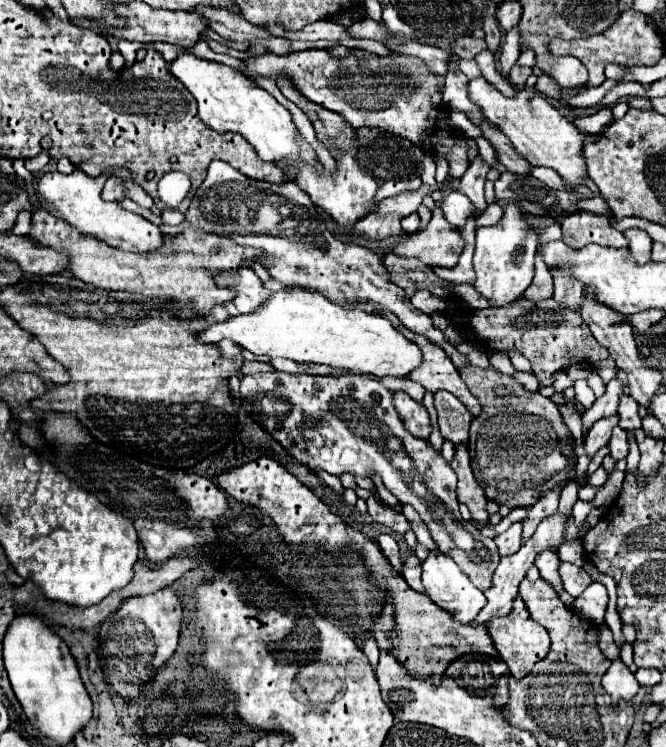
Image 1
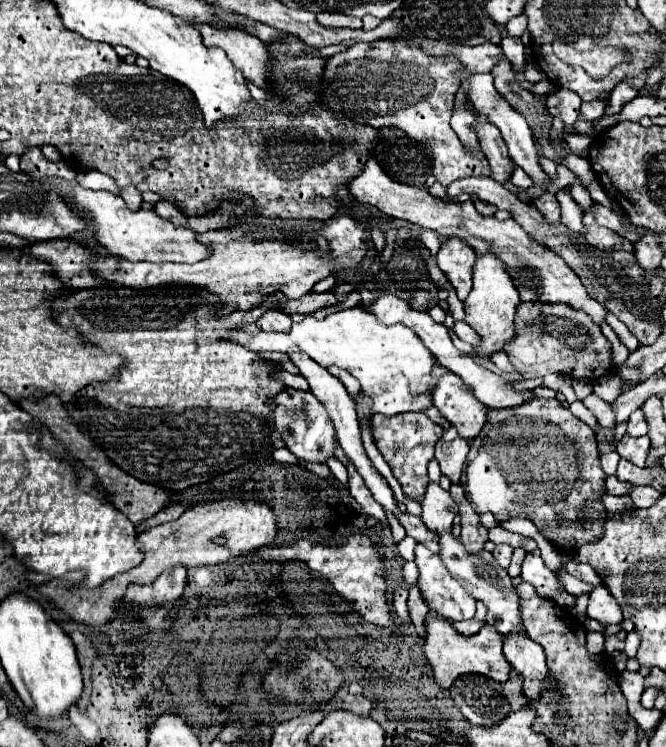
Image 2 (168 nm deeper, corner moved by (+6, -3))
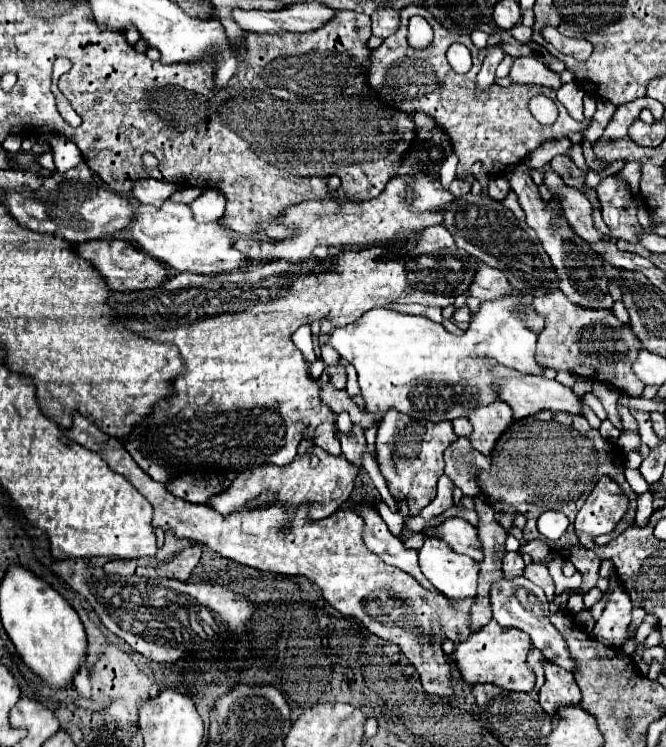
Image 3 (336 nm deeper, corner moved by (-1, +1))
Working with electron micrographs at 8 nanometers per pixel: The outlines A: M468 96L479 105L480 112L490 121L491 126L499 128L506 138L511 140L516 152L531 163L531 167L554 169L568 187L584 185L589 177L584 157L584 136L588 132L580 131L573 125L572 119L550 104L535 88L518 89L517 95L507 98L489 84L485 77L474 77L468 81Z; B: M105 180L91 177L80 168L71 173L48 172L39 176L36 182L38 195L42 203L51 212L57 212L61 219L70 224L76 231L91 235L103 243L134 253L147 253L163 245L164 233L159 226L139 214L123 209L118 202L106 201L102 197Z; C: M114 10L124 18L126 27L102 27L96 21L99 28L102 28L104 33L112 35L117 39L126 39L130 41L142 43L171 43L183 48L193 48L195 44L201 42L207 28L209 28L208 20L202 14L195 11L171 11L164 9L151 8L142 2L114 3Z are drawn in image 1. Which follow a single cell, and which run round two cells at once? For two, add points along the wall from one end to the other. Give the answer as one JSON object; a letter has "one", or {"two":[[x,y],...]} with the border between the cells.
{"A":"one","B":"one","C":"one"}

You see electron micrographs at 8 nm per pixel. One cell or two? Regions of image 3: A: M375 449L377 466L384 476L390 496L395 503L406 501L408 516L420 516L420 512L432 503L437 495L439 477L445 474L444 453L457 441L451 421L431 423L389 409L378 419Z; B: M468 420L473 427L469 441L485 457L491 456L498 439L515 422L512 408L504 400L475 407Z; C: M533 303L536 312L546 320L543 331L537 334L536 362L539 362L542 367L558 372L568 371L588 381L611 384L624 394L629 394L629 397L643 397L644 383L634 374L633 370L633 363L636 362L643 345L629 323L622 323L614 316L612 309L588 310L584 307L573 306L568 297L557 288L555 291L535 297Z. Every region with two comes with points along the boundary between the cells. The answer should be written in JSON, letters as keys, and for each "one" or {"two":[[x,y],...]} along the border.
{"A":"one","B":"one","C":"one"}

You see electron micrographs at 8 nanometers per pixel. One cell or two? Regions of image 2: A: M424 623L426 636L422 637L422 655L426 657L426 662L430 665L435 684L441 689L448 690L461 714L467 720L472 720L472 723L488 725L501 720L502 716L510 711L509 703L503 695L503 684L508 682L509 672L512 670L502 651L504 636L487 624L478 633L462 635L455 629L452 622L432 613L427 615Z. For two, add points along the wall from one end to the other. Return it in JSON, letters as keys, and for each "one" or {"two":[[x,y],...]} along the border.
{"A":{"two":[[502,684],[484,674],[468,672],[461,674],[448,690]]}}

